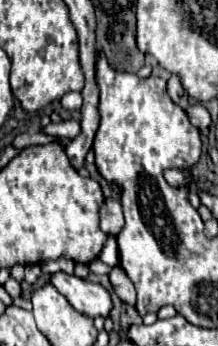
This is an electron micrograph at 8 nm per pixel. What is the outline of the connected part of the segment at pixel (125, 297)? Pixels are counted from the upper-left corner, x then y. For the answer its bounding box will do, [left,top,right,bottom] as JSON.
[110,265,136,303]

